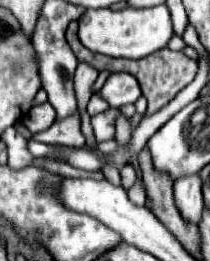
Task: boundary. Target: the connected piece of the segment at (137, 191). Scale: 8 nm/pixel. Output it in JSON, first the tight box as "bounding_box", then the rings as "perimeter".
{"bounding_box":[128,179,146,203],"perimeter":[[[138,179],[130,189],[128,189],[128,195],[130,195],[130,199],[134,201],[134,203],[146,203],[146,191],[144,191],[144,185],[142,185],[142,181]]]}

